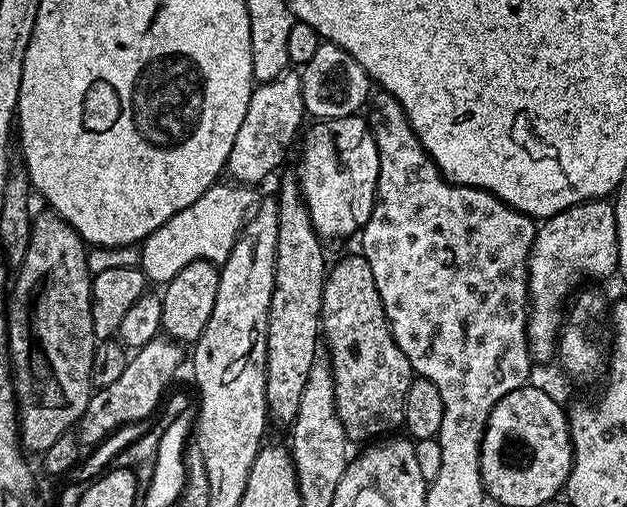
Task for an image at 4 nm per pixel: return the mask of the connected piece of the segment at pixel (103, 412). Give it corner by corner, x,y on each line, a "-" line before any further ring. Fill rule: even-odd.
157,338
146,342
146,346
135,349
131,353
126,370
122,370
122,375
111,386
93,391
86,410
80,415
79,443
84,446
87,444
97,446
117,428
147,421
150,417
148,415
152,411
155,413
161,407
162,401
169,391
168,383
175,378
176,371
179,370
183,360
185,363
185,349
171,338

